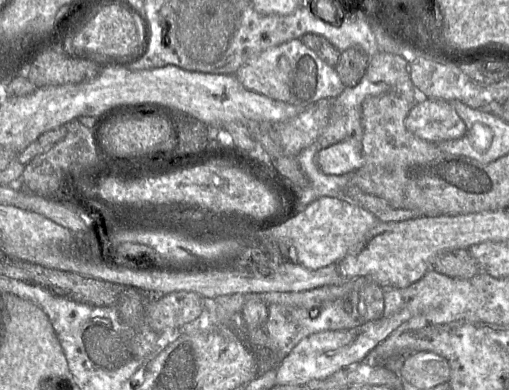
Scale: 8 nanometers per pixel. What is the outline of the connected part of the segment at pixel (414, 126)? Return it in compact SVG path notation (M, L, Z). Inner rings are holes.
M415 87L415 106L405 118L408 131L427 142L462 137L466 125L449 101L430 99Z

